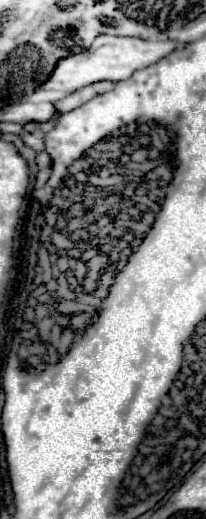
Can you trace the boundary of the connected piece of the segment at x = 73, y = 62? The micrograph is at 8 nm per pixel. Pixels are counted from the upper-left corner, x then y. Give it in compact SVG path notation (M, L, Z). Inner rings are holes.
M98 36L88 50L60 60L54 74L40 86L40 90L56 90L56 92L70 94L74 90L80 90L82 86L88 86L88 84L94 84L94 82L100 82L100 80L120 82L120 80L130 78L136 70L148 68L148 66L156 64L158 60L166 58L168 54L172 54L174 50L184 48L184 46L186 46L184 42L176 42L176 40L152 42L152 40L142 40L142 38Z

